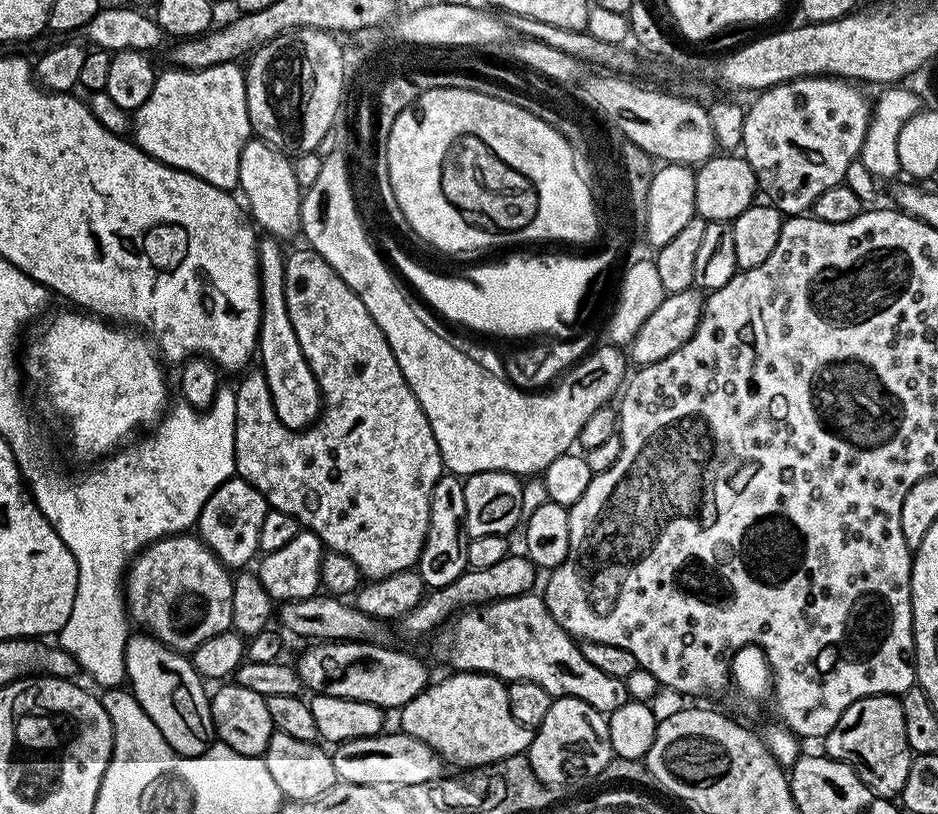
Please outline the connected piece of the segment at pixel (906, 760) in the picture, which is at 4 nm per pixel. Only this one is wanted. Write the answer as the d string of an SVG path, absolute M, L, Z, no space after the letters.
M900 696L858 698L858 702L846 706L842 718L823 737L822 744L830 759L850 766L876 796L896 798L903 793L914 753L906 742L906 718L902 718Z

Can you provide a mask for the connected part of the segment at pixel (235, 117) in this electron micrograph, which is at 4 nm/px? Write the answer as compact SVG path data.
M233 62L192 71L181 67L173 67L172 72L161 71L150 90L150 98L146 98L146 102L142 102L142 106L135 109L134 143L155 160L194 174L210 182L210 186L225 190L235 189L240 182L242 150L253 135L246 102L246 72L239 66L239 63Z

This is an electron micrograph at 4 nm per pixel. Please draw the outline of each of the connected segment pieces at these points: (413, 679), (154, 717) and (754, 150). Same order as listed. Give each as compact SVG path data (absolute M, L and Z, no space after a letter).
M346 640L343 642L316 642L313 643L310 648L306 649L304 653L300 656L300 661L295 661L294 667L296 673L300 676L301 685L305 689L309 688L309 693L315 694L317 696L333 696L334 698L350 698L354 702L370 702L374 706L385 710L399 710L404 707L405 704L410 703L414 698L418 698L418 694L422 694L425 688L428 687L430 683L430 677L428 677L428 668L419 660L416 656L411 656L408 652L399 652L396 648L384 648L383 643L380 642L361 642L359 640Z
M151 634L143 635L129 635L125 646L125 674L127 683L132 683L130 691L168 745L183 756L200 756L214 743L212 706L209 693L204 693L205 681L185 653L168 648Z
M806 76L801 80L791 80L785 84L779 84L773 88L766 88L763 92L755 97L756 100L751 105L747 105L744 113L744 125L742 126L742 138L744 139L742 145L742 155L746 162L750 162L750 170L754 170L756 175L756 187L761 193L766 195L767 203L771 204L773 208L785 217L798 216L807 213L814 201L818 198L818 194L826 194L826 190L830 190L834 186L845 183L846 177L844 175L848 172L848 167L853 163L857 163L860 151L864 145L866 138L866 130L868 123L872 117L872 104L870 100L864 97L865 89L857 86L853 81L841 80L835 76Z

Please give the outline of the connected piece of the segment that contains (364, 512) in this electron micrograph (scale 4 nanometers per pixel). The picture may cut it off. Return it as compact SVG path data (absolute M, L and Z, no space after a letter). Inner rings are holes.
M303 246L297 252L289 251L285 259L285 300L289 310L290 322L293 323L294 333L298 336L298 343L302 348L306 362L313 371L314 378L320 388L320 399L322 411L314 424L301 431L288 429L278 420L271 404L270 390L267 389L266 378L260 370L248 370L239 377L240 384L236 389L236 429L234 430L234 454L236 455L235 475L239 479L250 482L266 498L269 508L282 510L282 514L290 514L299 522L301 529L314 533L324 544L325 549L338 554L346 554L356 563L361 577L368 580L381 580L390 574L407 572L415 569L420 562L422 546L426 542L428 523L430 522L430 494L434 494L434 486L445 475L444 459L438 450L438 442L434 442L434 430L430 430L430 422L418 402L414 398L414 390L406 382L402 370L398 366L398 358L390 350L382 330L378 330L378 322L362 306L362 298L346 286L344 279L322 258L318 253L312 251L311 247Z

